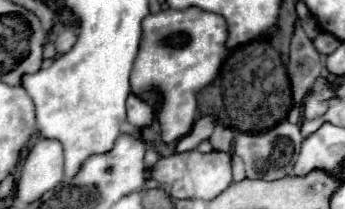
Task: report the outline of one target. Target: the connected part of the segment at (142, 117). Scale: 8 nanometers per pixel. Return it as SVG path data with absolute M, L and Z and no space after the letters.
M136 94L128 96L126 108L128 108L128 120L136 128L144 128L144 126L150 126L154 122L154 106L150 102L138 98Z

